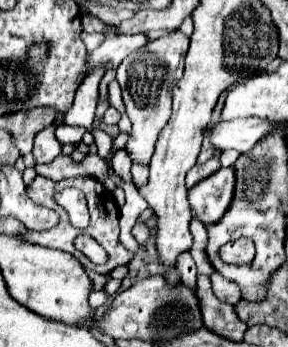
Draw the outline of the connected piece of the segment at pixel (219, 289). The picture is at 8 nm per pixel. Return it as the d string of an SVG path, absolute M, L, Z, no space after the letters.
M213 273L213 275L211 275L211 285L213 285L213 293L215 293L221 301L225 301L225 303L235 305L235 303L241 299L239 287L237 287L233 281L227 281L225 277L219 277L219 273Z

